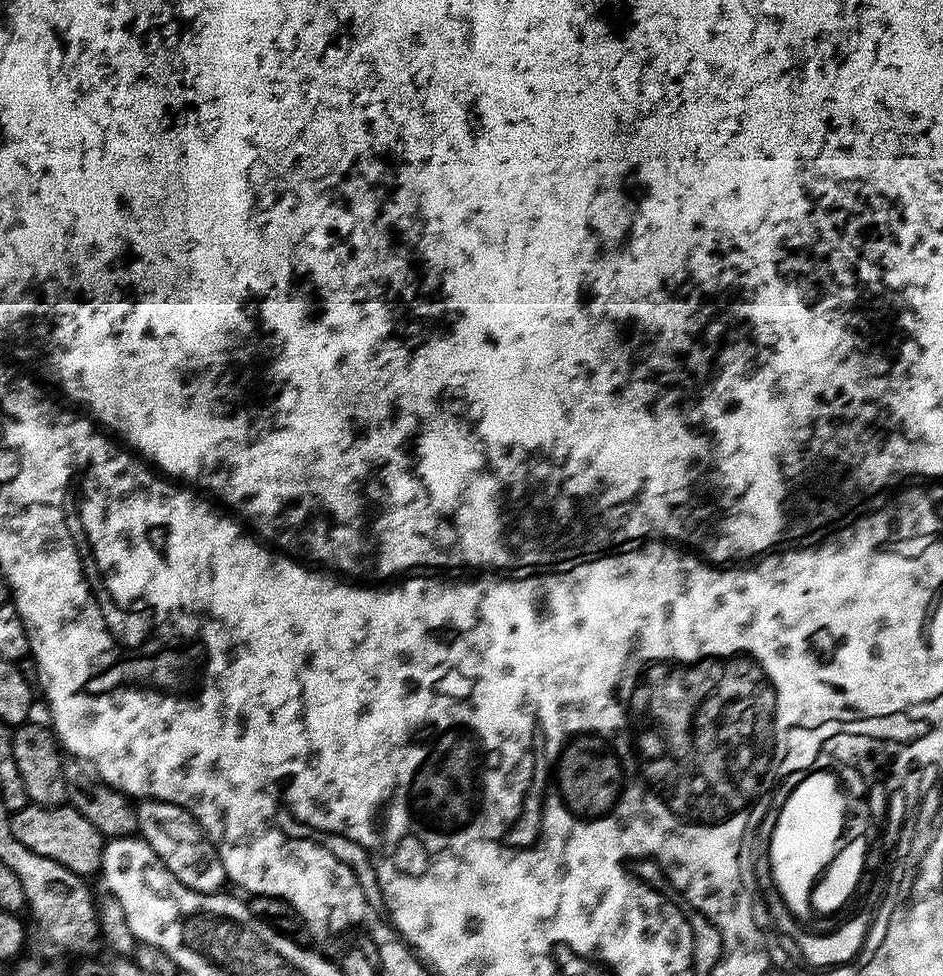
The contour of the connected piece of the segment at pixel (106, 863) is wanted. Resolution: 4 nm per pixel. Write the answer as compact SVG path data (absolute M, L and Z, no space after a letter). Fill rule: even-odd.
M136 834L111 837L103 848L98 874L106 886L105 891L121 905L130 932L139 943L159 945L159 927L180 920L178 910L182 907L181 894L186 887L165 868L143 837Z

